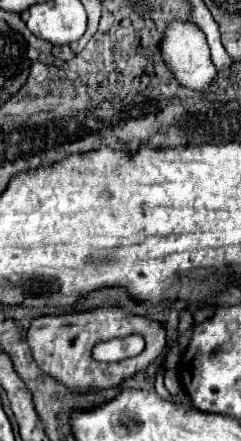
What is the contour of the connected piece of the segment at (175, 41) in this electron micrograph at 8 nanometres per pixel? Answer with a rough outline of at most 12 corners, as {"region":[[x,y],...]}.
{"region":[[191,22],[167,28],[161,54],[187,88],[217,74],[205,34]]}

